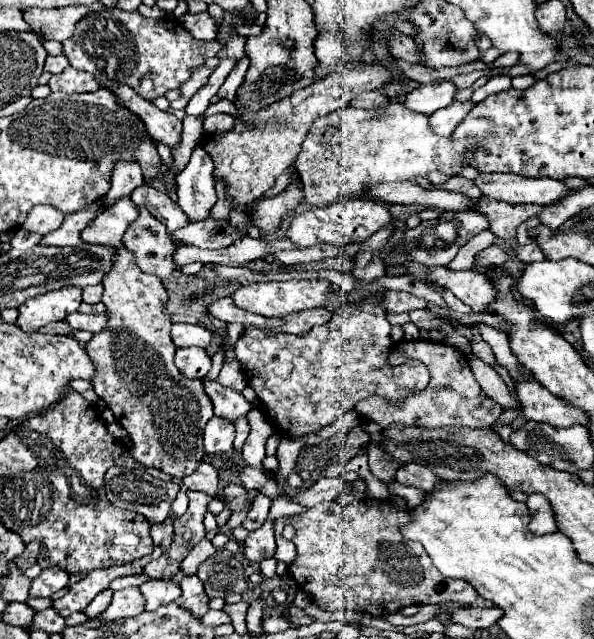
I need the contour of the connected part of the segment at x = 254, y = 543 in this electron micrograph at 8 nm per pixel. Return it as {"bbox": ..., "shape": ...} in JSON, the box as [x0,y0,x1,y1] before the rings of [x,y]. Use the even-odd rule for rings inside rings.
{"bbox":[244,517,276,563],"shape":[[[268,517],[260,529],[248,533],[248,537],[244,541],[244,555],[250,561],[260,563],[262,559],[272,557],[274,551],[276,551],[274,525],[272,525],[272,517]]]}

